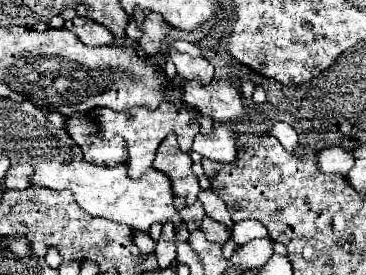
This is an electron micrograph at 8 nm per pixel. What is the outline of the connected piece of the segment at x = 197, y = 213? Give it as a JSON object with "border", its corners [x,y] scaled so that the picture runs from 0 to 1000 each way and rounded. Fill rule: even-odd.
{"border":[[[481,720],[475,749],[481,749],[481,764],[486,764],[486,778],[492,778],[492,793],[497,793],[497,807],[508,815],[514,836],[546,829],[552,793],[557,793],[557,756],[552,756],[546,735],[536,735],[525,749],[508,749],[508,735],[497,720]]]}

